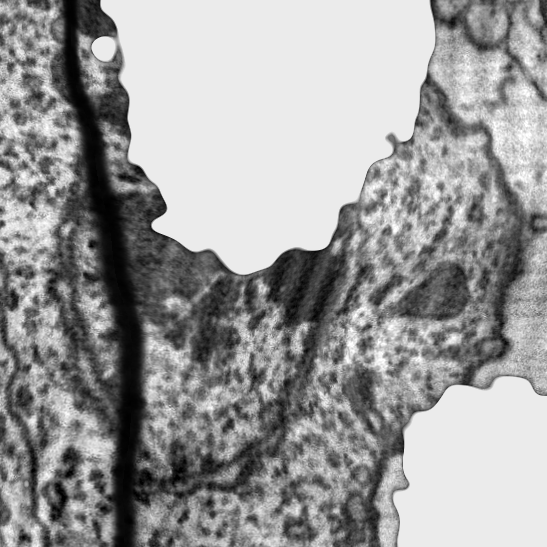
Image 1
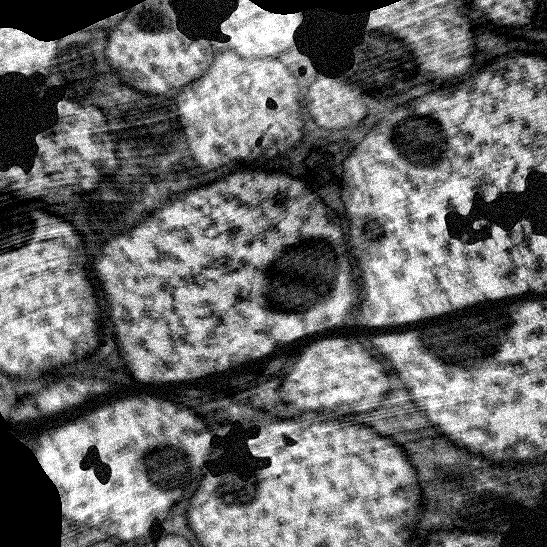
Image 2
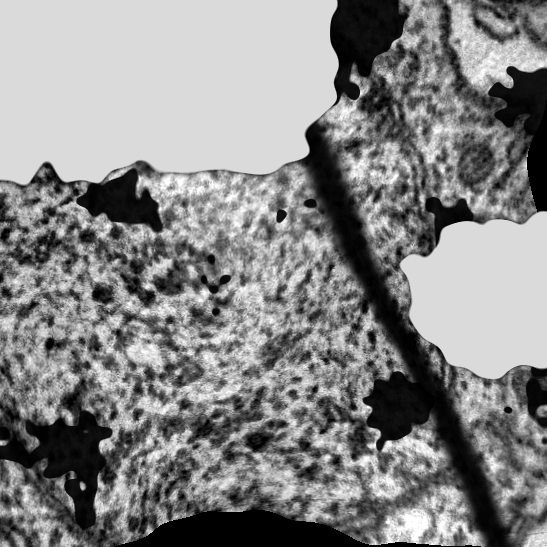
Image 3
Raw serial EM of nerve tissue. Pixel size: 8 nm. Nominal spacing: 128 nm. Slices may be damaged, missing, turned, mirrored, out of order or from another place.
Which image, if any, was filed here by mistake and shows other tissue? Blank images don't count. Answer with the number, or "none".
2

